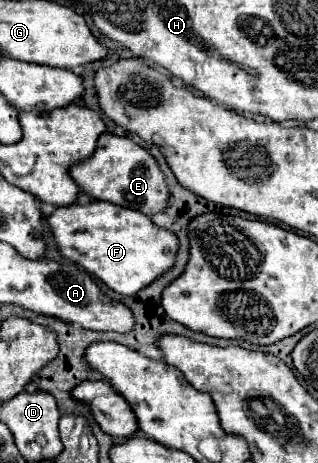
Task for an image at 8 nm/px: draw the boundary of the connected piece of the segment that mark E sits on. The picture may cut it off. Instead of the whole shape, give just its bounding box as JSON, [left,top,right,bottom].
[72,132,170,216]

